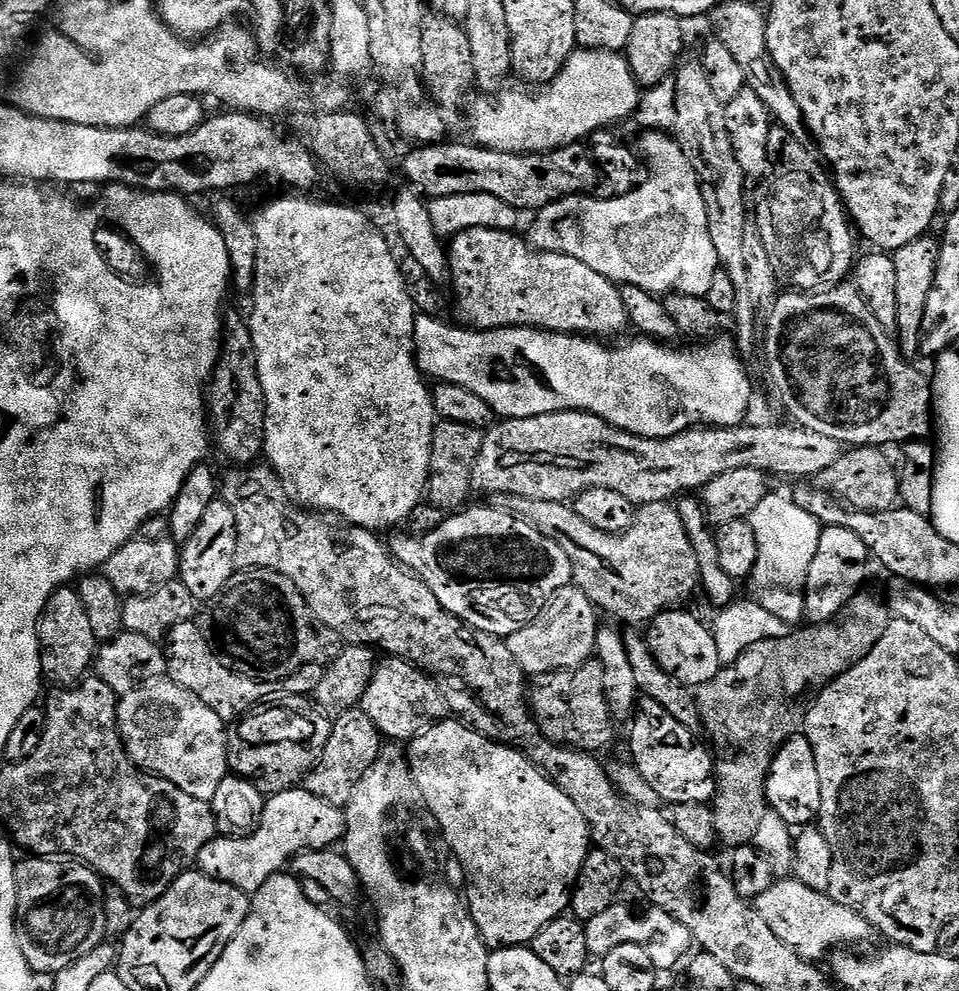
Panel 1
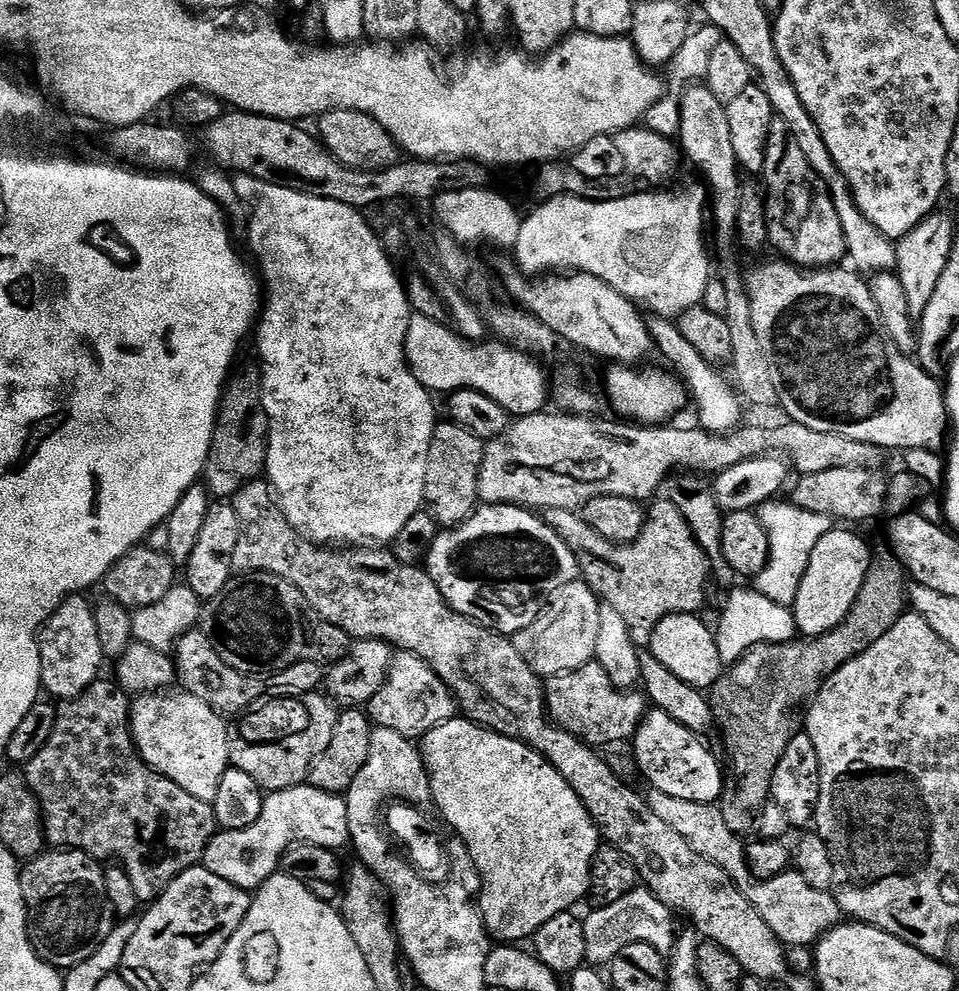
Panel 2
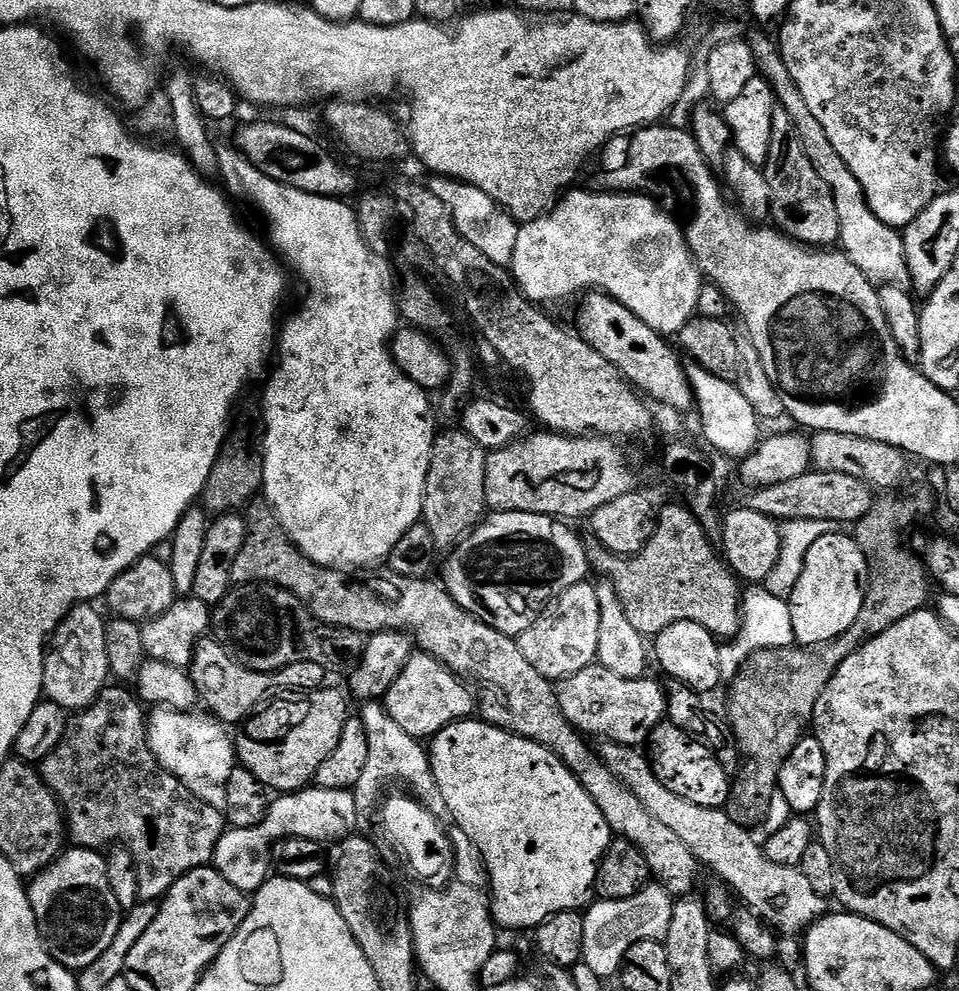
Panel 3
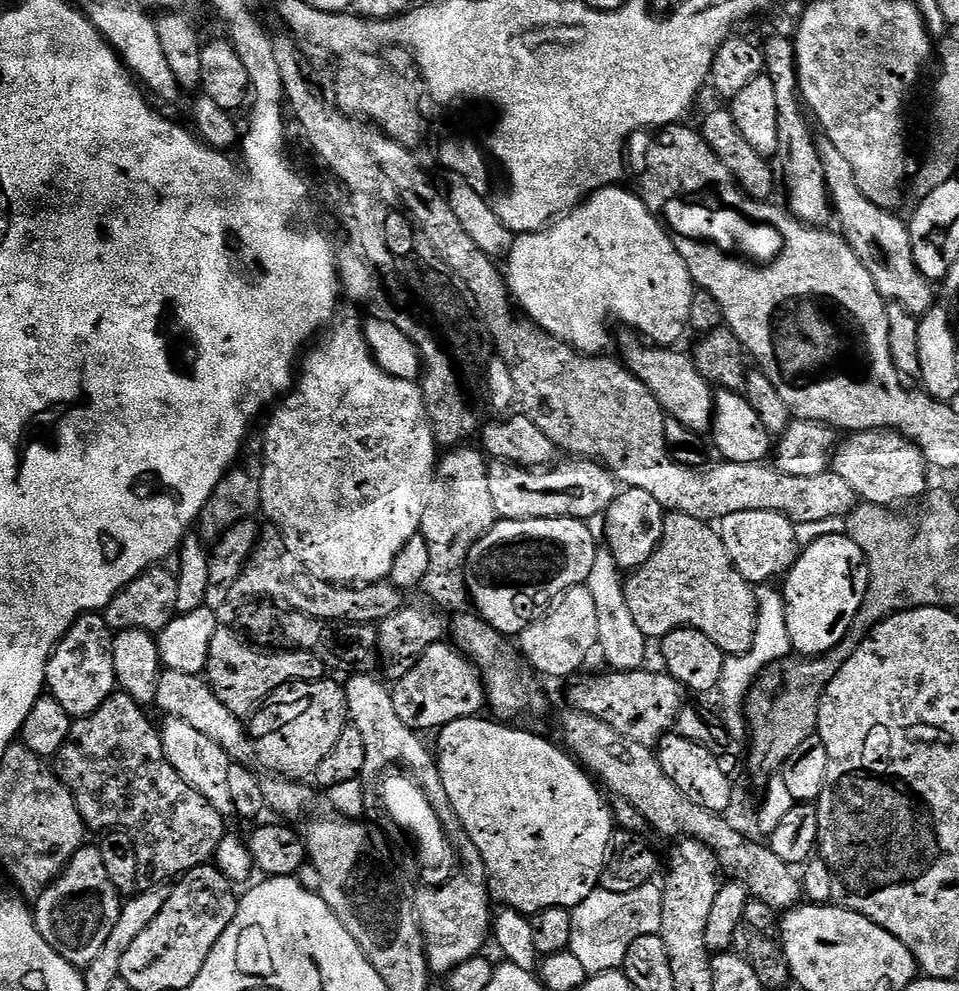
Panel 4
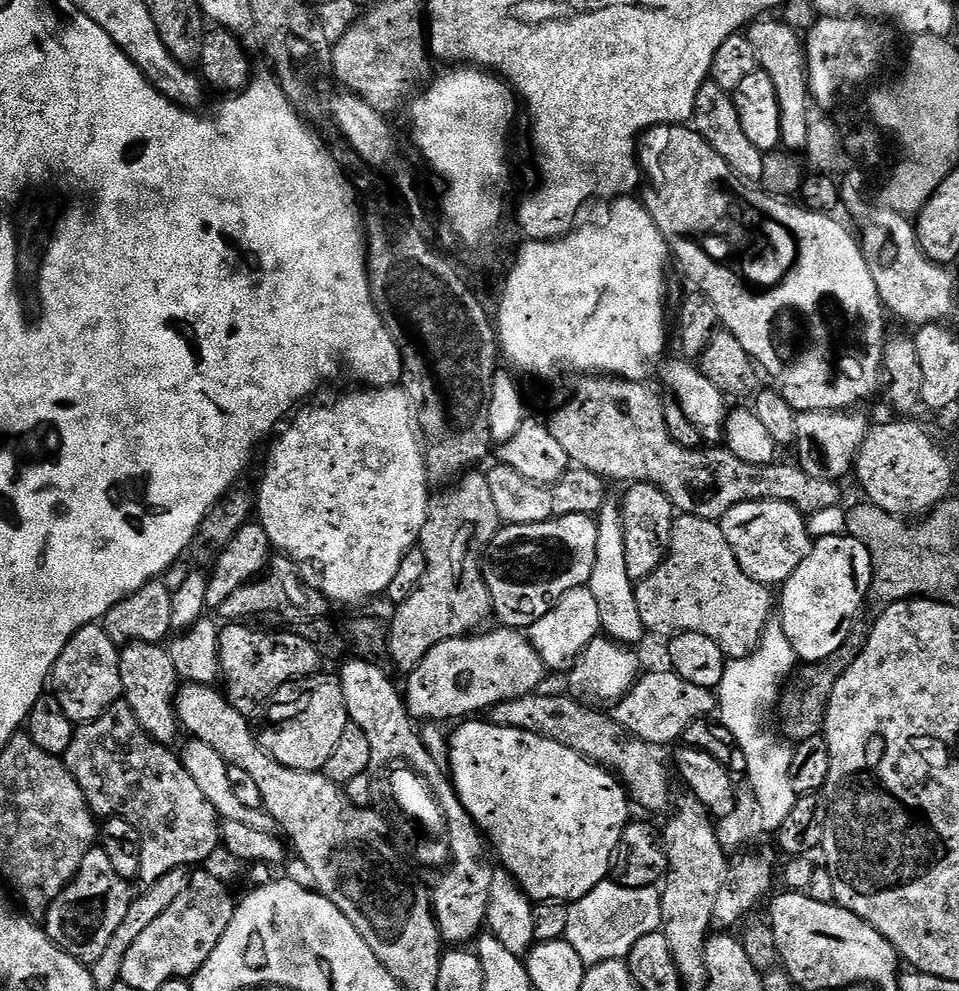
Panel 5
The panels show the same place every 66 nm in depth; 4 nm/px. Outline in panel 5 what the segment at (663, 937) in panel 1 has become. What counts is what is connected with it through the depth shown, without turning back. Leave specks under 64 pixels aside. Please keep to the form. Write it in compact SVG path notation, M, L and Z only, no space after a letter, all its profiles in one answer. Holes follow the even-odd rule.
M605 882L594 886L590 894L581 900L575 901L569 907L570 923L566 926L564 939L574 950L578 950L578 958L582 958L585 966L601 964L607 960L624 960L630 954L634 942L638 938L646 938L646 934L659 932L662 928L662 906L660 905L660 892L655 887L650 888L623 888L615 882Z

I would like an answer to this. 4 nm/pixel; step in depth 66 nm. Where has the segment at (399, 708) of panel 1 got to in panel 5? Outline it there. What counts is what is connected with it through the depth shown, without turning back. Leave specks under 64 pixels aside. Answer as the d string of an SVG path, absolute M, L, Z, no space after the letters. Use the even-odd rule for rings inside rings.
M496 626L493 632L481 631L479 634L469 635L467 638L459 636L450 638L446 642L438 642L413 672L407 673L405 684L402 684L404 704L408 714L416 722L460 722L465 718L475 717L477 714L487 713L488 709L514 698L531 696L544 680L546 665L542 654L523 631Z

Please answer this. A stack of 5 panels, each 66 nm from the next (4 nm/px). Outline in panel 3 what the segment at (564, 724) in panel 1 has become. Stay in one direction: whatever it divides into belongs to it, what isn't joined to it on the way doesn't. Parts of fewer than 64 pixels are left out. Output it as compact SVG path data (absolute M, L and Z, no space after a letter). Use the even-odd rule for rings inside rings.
M598 662L559 681L556 693L562 714L566 714L580 733L614 740L631 748L647 745L648 737L668 715L668 693L663 683L659 684L647 675L633 680L618 678L618 674L606 670L606 666Z

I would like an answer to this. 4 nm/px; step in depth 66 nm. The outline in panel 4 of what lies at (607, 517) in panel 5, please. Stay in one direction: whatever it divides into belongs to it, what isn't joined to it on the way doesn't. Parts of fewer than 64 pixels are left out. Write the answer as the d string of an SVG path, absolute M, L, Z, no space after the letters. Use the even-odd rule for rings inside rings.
M607 546L597 547L594 567L586 581L586 587L594 597L594 607L598 609L598 648L604 651L604 660L609 669L617 672L634 672L645 667L644 659L648 656L649 637L638 630L630 606L626 600L624 582L626 576Z

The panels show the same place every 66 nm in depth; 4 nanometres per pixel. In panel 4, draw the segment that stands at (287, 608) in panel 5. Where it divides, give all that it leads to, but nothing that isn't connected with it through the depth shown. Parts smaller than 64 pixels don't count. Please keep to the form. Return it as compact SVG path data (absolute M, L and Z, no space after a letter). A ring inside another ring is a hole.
M275 526L259 533L256 549L252 552L247 568L244 568L231 590L230 598L244 602L267 598L283 600L288 598L287 605L293 610L306 616L316 617L325 622L347 622L352 626L361 624L376 624L385 620L388 615L405 607L401 589L391 582L366 584L363 586L341 586L322 580L313 575L309 565L303 560L296 560L294 554L286 546L284 539Z

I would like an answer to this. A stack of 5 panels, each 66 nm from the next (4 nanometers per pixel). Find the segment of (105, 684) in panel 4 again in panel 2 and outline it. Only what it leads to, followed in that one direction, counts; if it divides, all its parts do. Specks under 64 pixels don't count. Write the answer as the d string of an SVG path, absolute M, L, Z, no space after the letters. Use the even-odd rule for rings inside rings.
M80 594L68 597L64 605L48 617L48 623L44 625L40 633L40 683L47 695L49 692L50 695L57 696L52 698L60 702L77 700L95 680L101 679L100 667L106 663L102 638L98 636L98 622L93 601L84 599L88 598Z

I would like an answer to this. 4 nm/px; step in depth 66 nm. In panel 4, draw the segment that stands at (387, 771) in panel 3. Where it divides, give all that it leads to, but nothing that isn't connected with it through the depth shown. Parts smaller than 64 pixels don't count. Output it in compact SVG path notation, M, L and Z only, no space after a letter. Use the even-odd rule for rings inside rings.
M356 674L351 677L352 681L347 681L346 691L348 694L348 714L354 721L354 726L362 730L362 739L366 742L366 766L362 773L365 781L371 782L387 764L409 764L412 767L411 775L422 785L425 795L431 800L433 807L437 810L450 809L450 798L446 794L446 786L442 786L442 774L436 765L436 757L423 744L421 733L415 732L402 718L398 718L397 711L394 710L394 702L389 685L384 685L382 681L375 680L377 677L372 674Z

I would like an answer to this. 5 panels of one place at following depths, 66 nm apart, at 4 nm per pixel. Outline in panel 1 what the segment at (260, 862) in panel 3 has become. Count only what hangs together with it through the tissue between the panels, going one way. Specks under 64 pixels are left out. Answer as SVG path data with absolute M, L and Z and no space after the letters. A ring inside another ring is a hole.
M303 786L287 788L285 792L269 795L264 802L262 822L248 836L217 835L215 840L206 842L198 854L195 867L214 878L218 882L226 882L238 890L255 894L272 876L281 871L280 868L289 863L293 856L306 850L322 850L339 845L344 839L344 809L310 794Z

